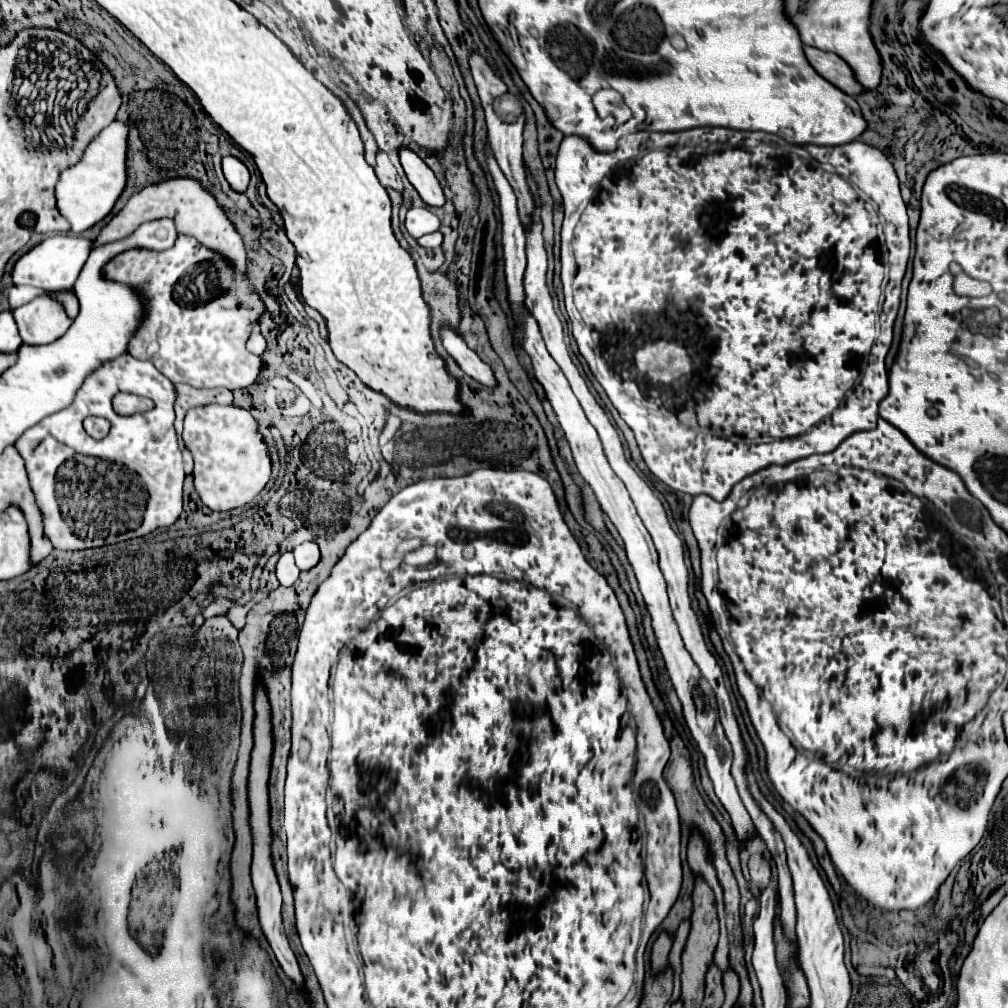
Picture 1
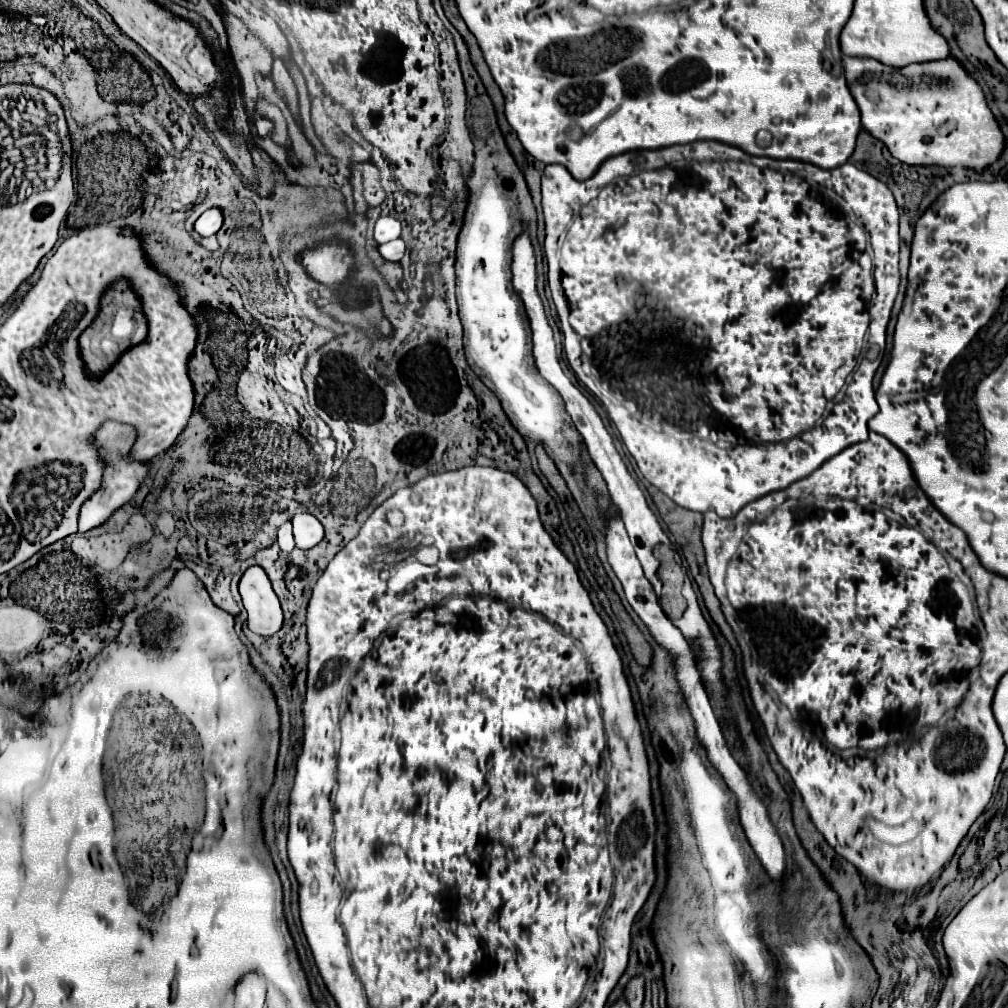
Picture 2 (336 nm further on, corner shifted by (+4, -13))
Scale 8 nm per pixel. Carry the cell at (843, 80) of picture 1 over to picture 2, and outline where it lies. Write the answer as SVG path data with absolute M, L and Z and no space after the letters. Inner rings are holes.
M843 57L843 67L861 111L863 129L883 141L901 163L985 171L1001 159L1005 135L977 79L955 57L905 67L889 67L867 57Z

